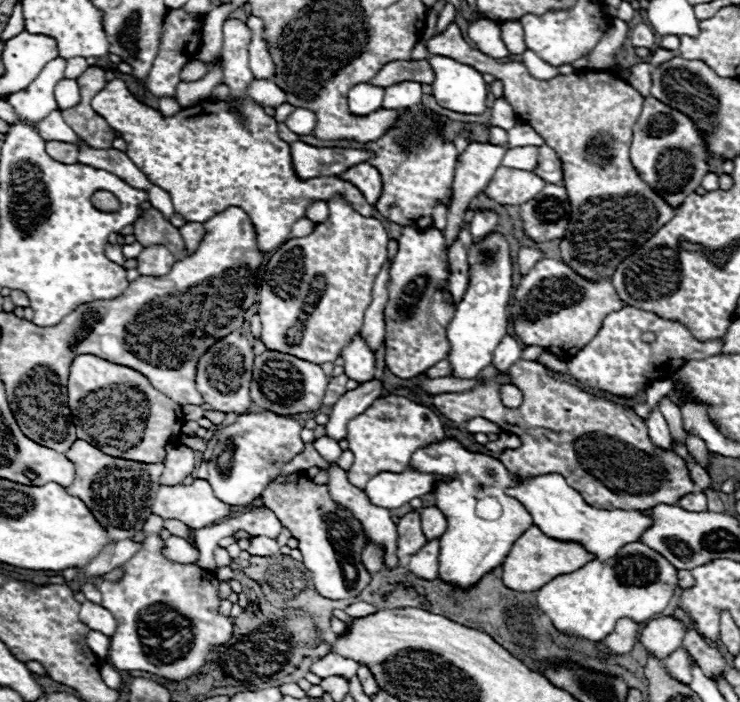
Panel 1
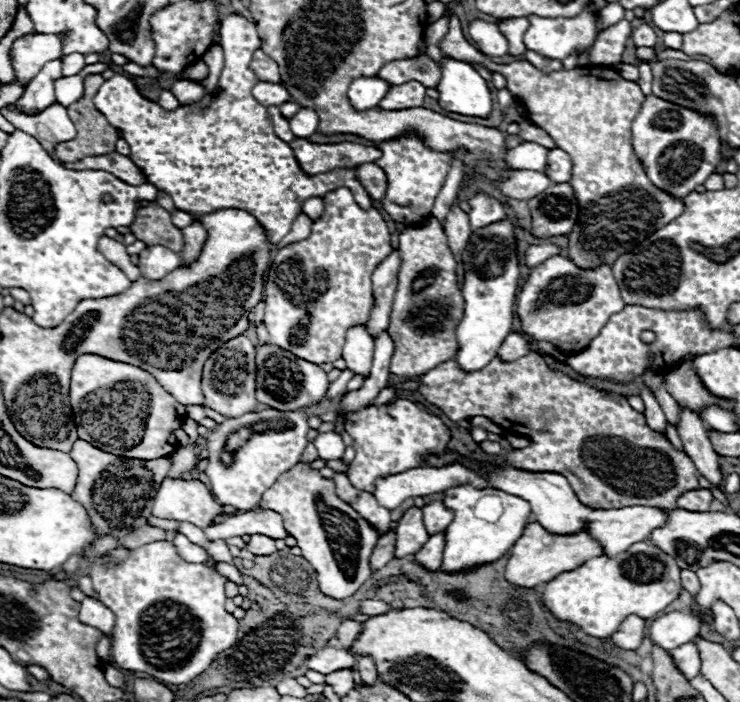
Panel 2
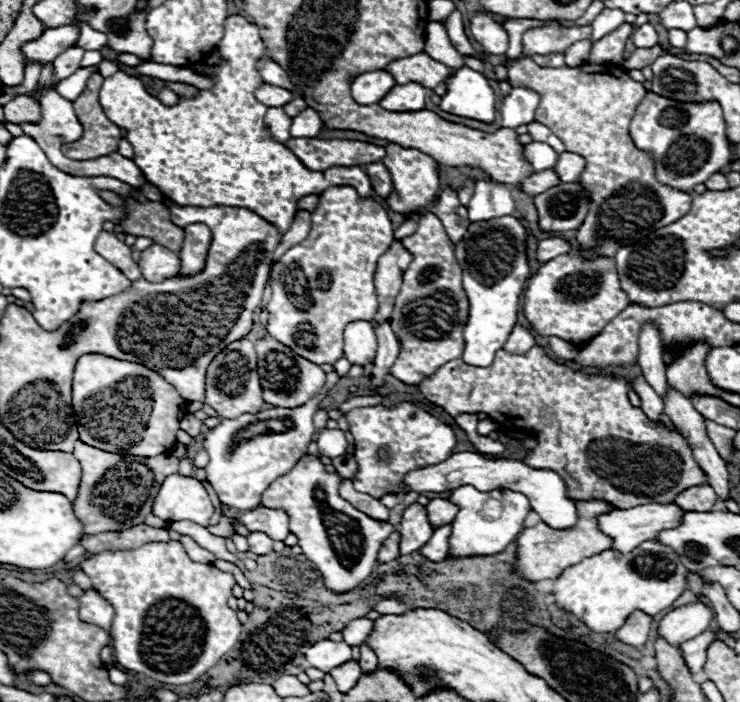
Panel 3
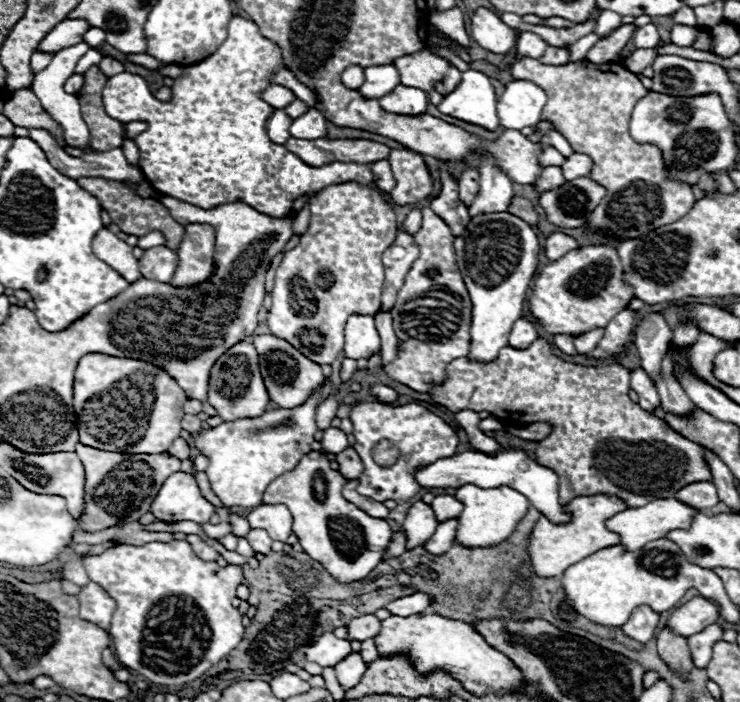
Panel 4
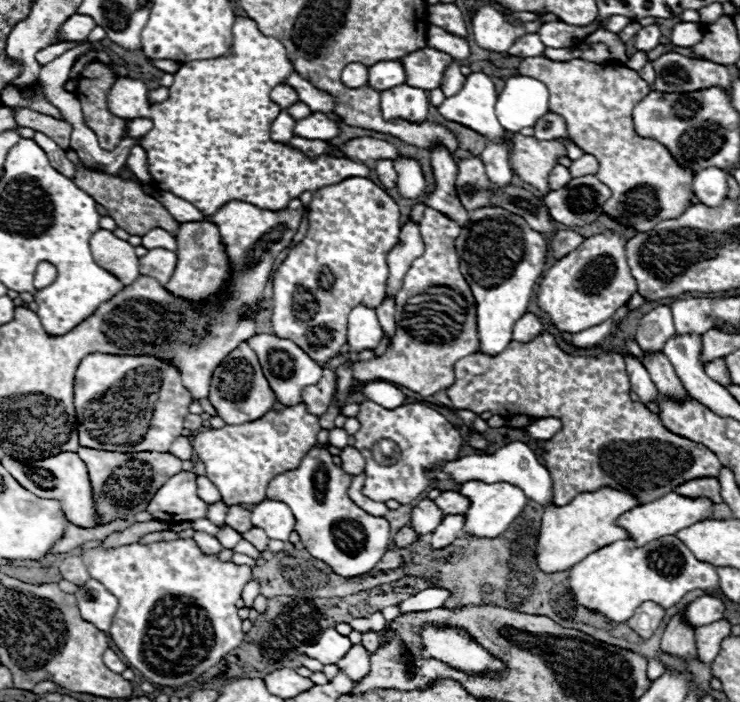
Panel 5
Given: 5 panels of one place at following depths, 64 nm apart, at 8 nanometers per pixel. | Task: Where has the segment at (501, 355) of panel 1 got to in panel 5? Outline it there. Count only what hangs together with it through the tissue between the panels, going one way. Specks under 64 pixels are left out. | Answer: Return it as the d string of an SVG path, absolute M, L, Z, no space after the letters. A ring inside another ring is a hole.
M526 312L526 314L516 322L516 326L514 326L514 330L512 330L512 340L526 344L526 342L534 340L534 336L538 336L540 332L542 332L542 322L540 322L534 314Z

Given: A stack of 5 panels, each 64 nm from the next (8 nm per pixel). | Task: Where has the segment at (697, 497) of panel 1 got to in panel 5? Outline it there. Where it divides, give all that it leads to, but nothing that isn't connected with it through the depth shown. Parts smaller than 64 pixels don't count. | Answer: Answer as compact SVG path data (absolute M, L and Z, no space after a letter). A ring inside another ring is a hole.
M696 478L696 480L688 480L686 484L674 488L676 494L680 496L708 496L708 500L714 500L714 504L722 502L720 496L720 484L716 478Z

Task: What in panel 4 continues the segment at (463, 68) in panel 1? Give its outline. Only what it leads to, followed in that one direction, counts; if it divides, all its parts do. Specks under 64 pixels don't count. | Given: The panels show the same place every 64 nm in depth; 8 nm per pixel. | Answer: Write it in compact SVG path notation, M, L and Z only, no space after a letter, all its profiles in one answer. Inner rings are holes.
M478 70L462 72L460 84L454 92L444 96L438 110L486 130L494 130L498 126L494 86L490 84L490 78Z

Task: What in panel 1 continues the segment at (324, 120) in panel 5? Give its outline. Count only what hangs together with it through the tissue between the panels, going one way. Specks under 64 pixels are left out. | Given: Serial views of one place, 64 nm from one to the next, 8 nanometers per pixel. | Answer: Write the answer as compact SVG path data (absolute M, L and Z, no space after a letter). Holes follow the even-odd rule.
M294 108L294 112L286 118L286 126L298 136L312 134L312 130L316 126L316 114L306 108Z

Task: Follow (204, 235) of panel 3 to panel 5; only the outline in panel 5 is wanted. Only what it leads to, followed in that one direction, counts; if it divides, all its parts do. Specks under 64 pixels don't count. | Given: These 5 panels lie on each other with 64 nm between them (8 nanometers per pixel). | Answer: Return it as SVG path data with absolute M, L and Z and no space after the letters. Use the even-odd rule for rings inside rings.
M210 222L180 224L176 254L178 254L178 264L176 264L174 276L166 284L166 290L170 290L176 296L184 296L194 302L206 302L210 296L214 296L216 290L220 290L226 276L230 276L226 252L220 242L216 224L210 224Z

